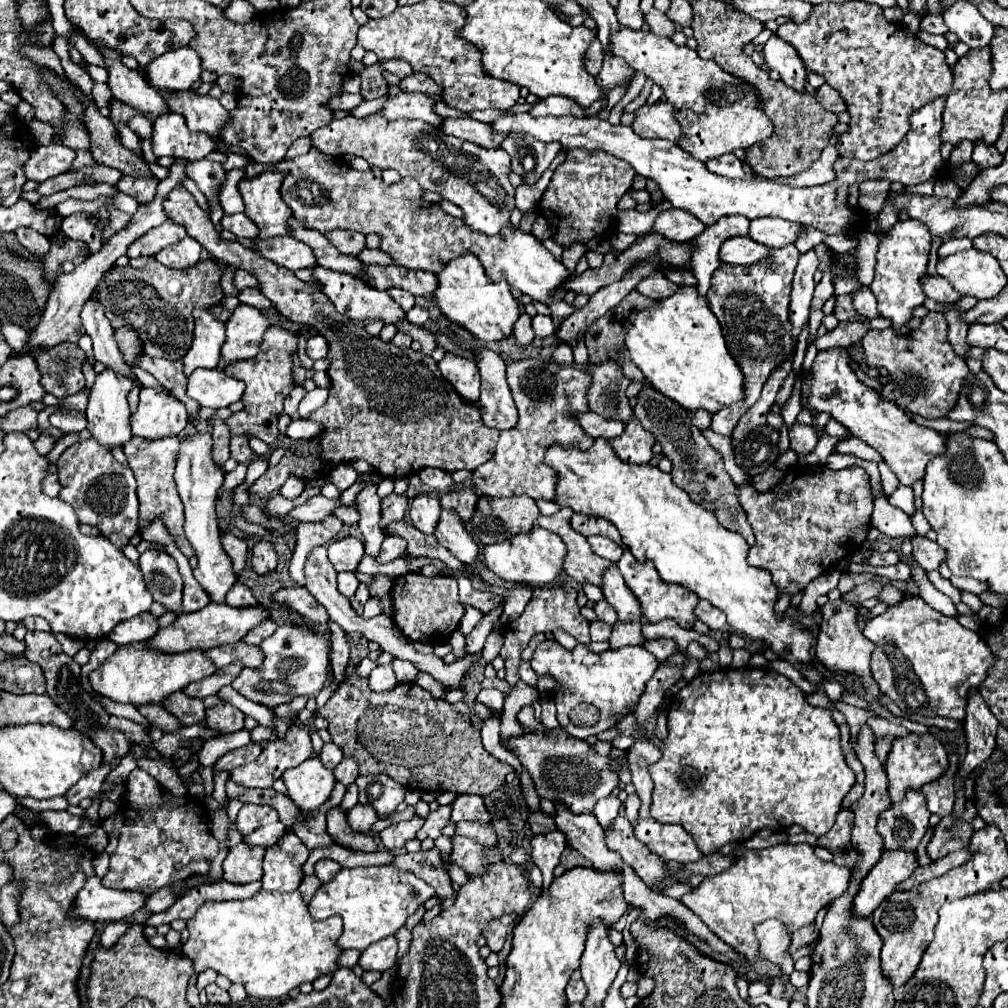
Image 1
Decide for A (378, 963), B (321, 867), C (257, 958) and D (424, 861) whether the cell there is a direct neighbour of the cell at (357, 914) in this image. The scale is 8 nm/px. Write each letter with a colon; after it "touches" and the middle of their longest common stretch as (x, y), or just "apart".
A: touches (377, 941)
B: touches (333, 877)
C: touches (325, 919)
D: touches (417, 876)

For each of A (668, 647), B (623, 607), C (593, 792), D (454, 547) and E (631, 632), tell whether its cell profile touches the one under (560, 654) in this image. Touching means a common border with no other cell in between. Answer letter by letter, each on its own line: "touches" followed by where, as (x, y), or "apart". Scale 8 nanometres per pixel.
A: touches (651, 653)
B: apart
C: touches (572, 735)
D: apart
E: touches (626, 646)

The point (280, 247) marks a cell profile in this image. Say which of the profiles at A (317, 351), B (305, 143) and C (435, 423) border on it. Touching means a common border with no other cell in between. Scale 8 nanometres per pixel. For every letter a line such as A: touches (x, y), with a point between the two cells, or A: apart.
A: apart
B: apart
C: touches (273, 261)

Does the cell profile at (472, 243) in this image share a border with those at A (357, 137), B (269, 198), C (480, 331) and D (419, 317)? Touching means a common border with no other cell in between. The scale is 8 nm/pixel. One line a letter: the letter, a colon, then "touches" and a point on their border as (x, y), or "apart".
A: touches (483, 231)
B: touches (282, 198)
C: touches (480, 263)
D: apart

